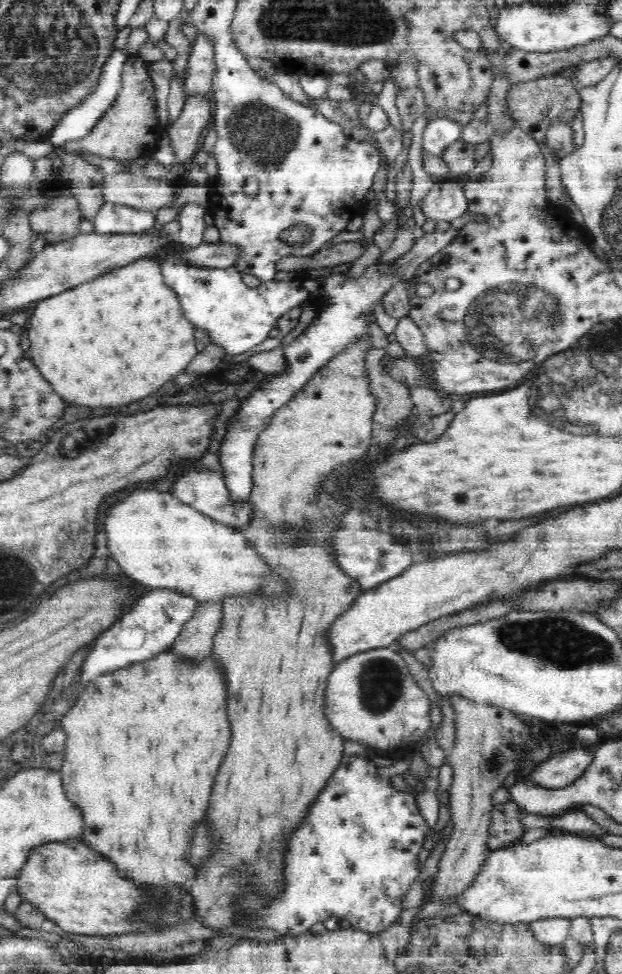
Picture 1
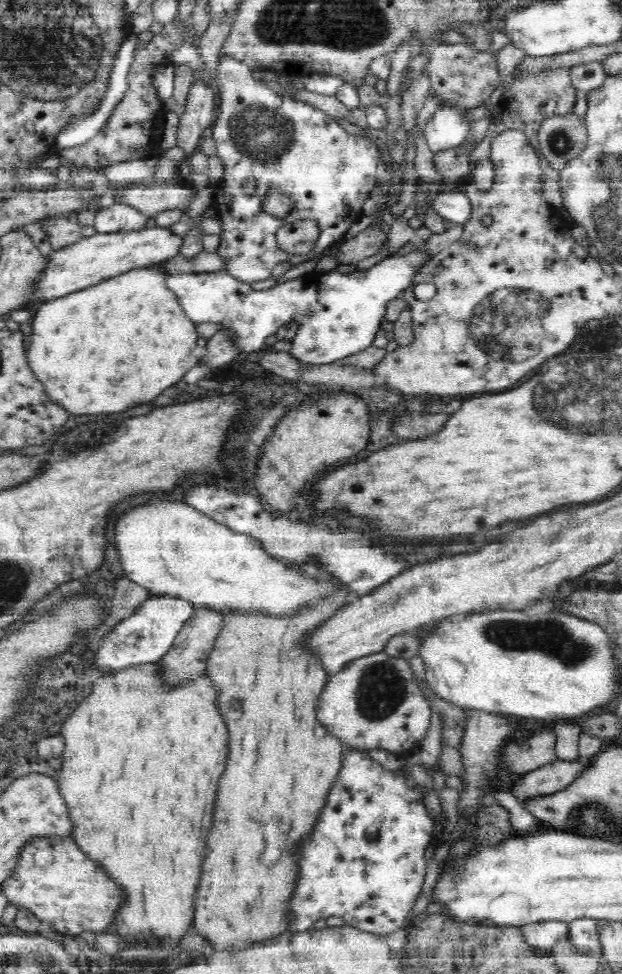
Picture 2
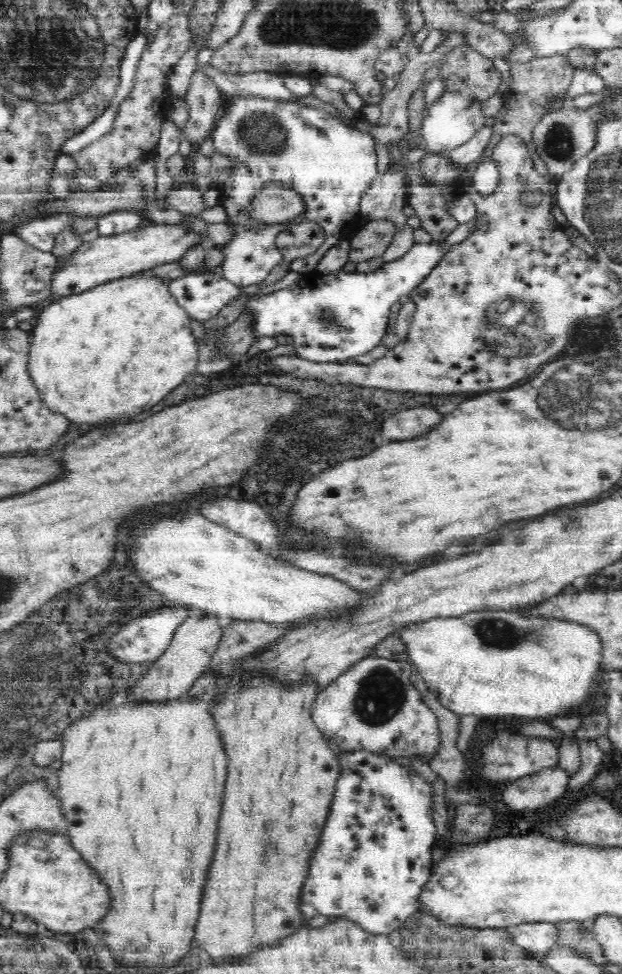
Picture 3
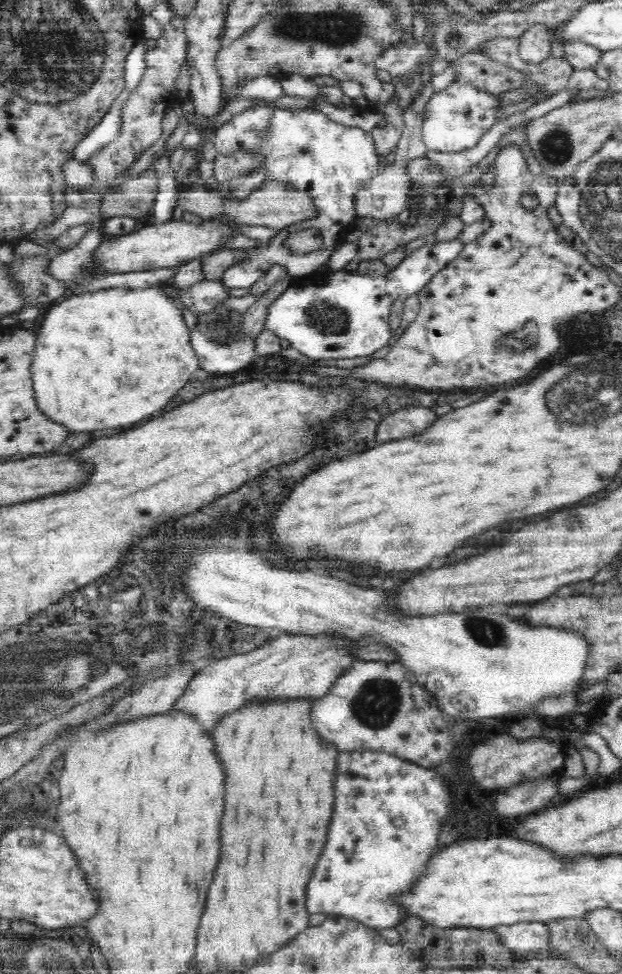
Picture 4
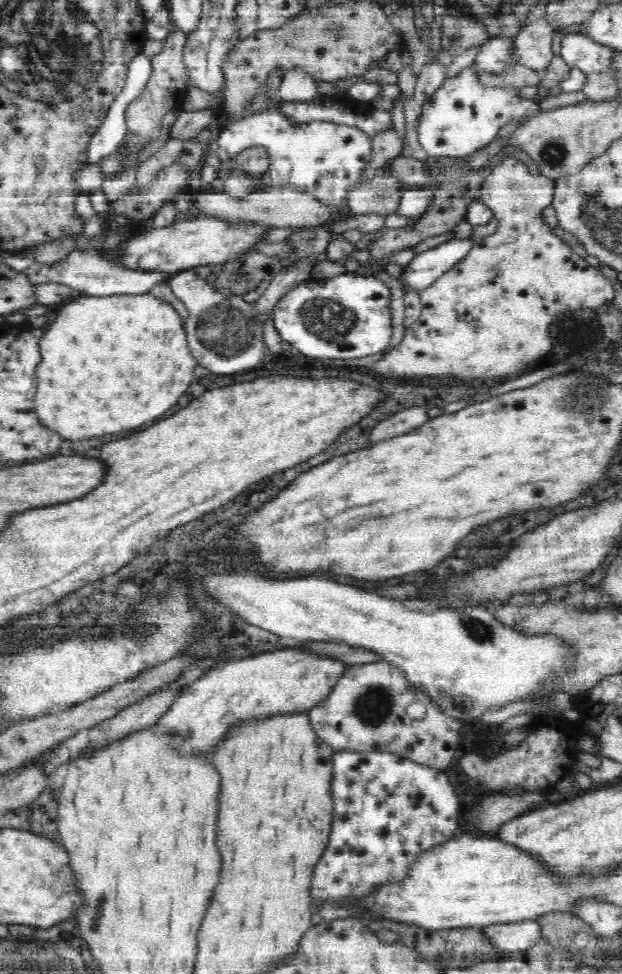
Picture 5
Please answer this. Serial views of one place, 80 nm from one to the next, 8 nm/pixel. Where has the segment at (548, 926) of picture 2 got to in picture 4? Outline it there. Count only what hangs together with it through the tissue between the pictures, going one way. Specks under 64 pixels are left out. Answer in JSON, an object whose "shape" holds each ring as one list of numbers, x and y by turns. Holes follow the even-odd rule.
{"shape":[[518,922,492,926,492,931,501,940,501,944,516,954,540,952,551,946,550,929,545,922]]}

